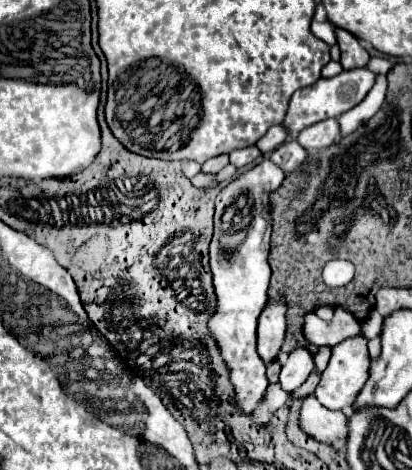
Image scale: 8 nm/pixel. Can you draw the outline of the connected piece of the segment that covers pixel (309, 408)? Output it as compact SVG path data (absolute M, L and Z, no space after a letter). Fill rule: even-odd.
M309 395L301 407L299 423L307 435L333 445L339 453L345 451L347 417L341 411L329 411L313 395Z

